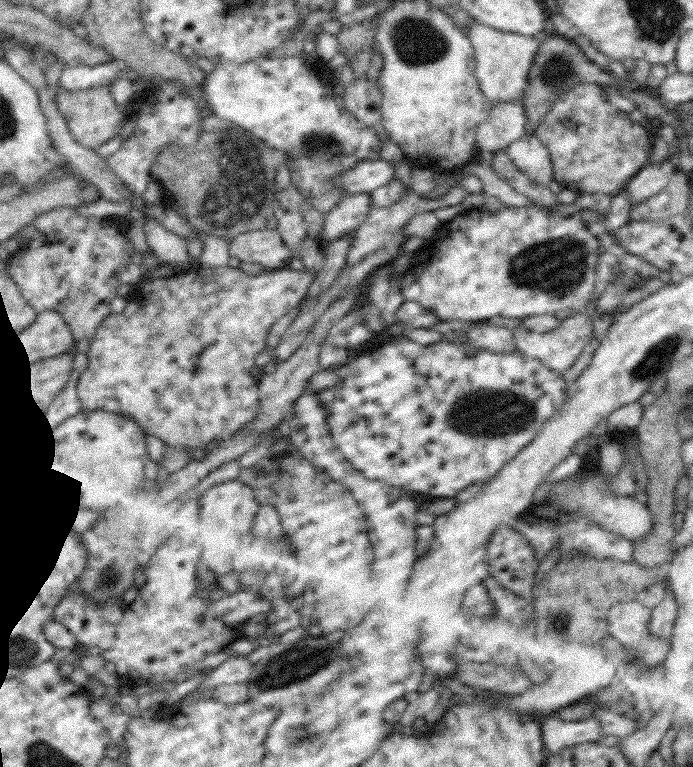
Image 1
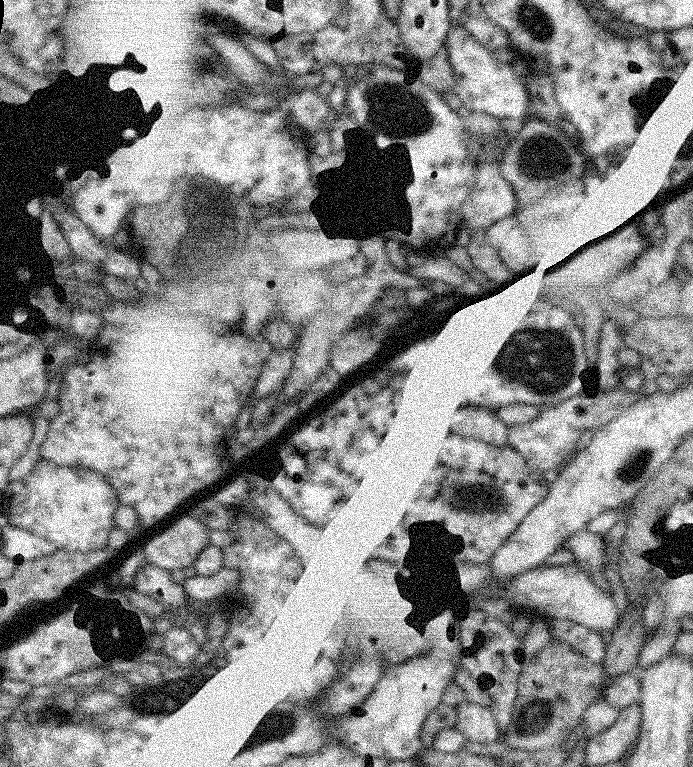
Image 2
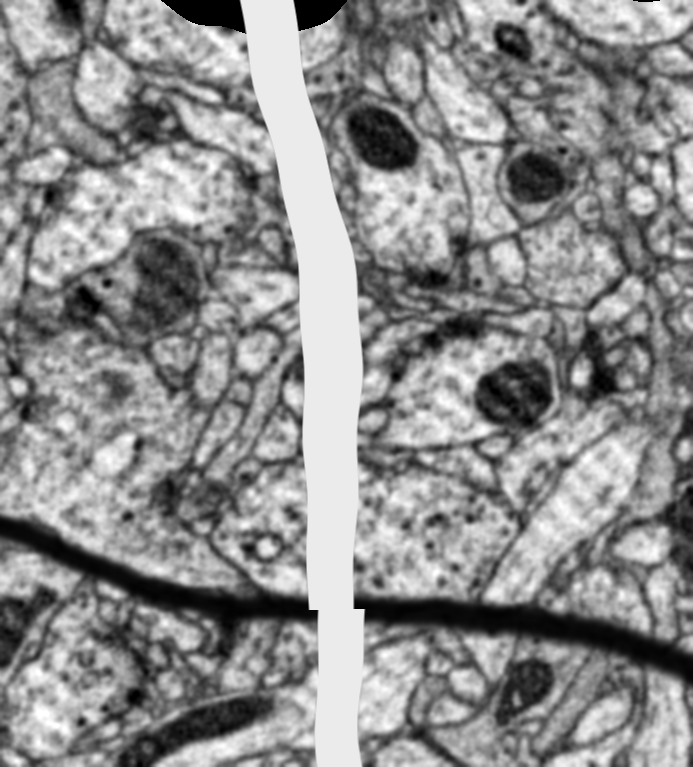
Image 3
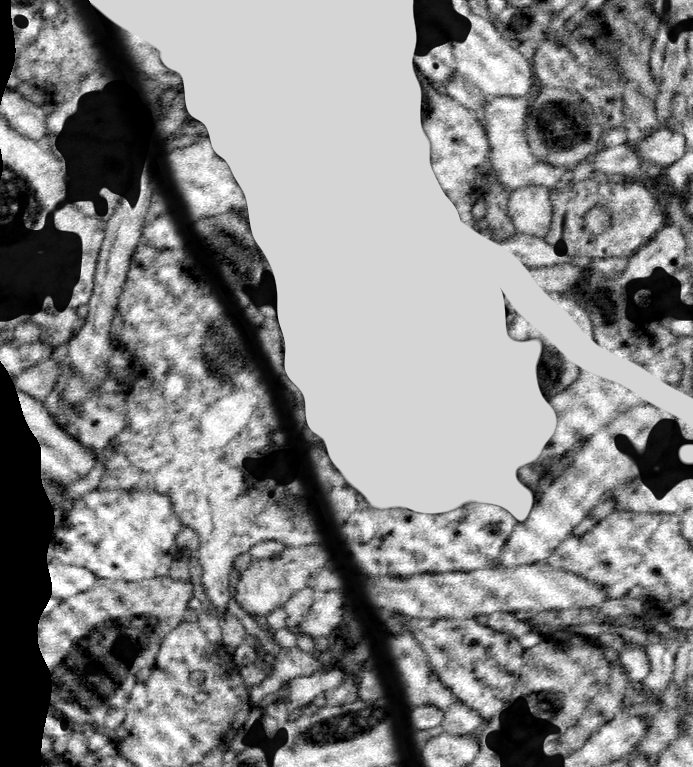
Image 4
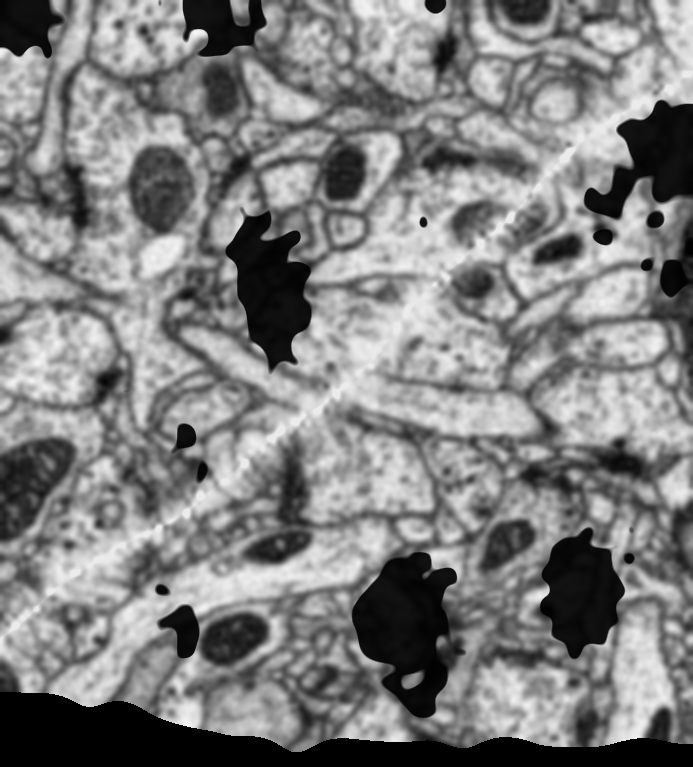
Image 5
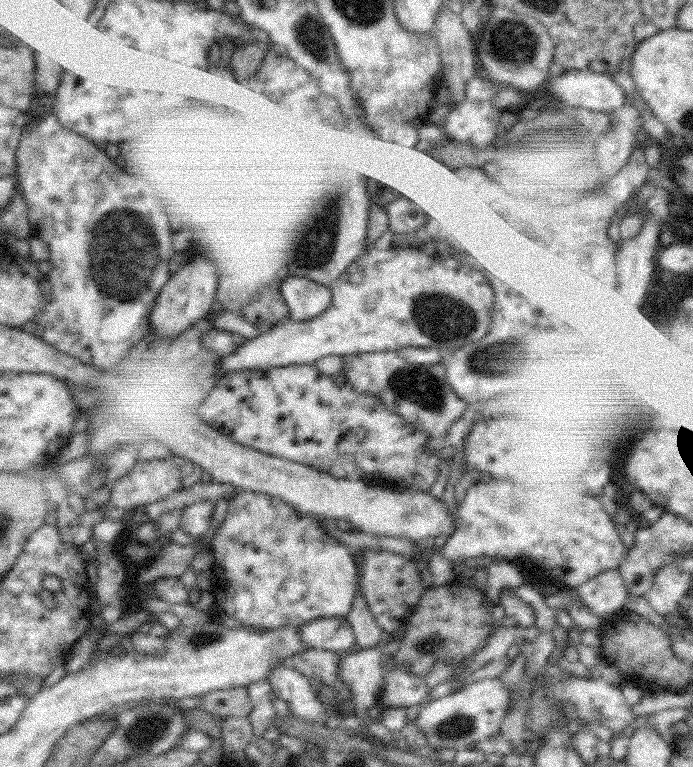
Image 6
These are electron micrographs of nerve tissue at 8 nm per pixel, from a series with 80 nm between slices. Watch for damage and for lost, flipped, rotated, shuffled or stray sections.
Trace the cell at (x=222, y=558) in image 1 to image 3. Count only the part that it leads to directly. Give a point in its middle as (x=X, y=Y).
(x=111, y=513)

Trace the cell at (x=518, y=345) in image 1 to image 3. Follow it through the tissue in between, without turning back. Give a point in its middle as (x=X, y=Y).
(x=523, y=472)

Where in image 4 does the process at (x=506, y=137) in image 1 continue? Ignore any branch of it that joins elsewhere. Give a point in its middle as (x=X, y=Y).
(x=517, y=168)

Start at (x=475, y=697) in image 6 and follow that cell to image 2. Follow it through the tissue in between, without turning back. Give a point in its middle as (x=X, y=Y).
(x=608, y=747)

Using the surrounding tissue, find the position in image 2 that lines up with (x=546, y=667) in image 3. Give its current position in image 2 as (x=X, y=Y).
(x=552, y=701)

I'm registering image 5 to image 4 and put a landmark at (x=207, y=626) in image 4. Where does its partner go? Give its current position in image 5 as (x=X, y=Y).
(x=126, y=457)

